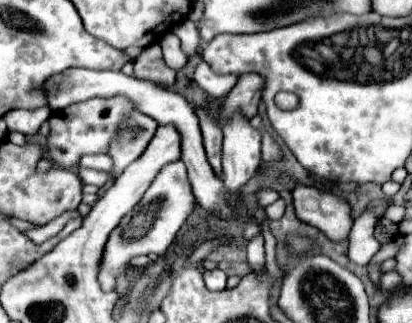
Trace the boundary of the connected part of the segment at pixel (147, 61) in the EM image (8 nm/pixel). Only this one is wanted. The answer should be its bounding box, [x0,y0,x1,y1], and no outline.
[134,44,176,88]

